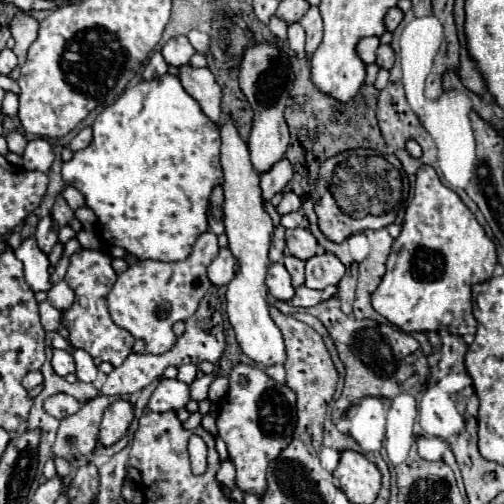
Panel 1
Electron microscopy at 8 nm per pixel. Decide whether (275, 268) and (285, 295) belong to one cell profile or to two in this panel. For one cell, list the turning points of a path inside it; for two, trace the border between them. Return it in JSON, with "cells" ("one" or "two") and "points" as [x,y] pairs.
{"cells":"one","points":[[285,282]]}

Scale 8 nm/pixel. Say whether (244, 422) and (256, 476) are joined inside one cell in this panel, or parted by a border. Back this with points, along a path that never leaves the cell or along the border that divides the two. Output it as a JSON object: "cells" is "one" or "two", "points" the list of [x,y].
{"cells":"one","points":[[258,463]]}

